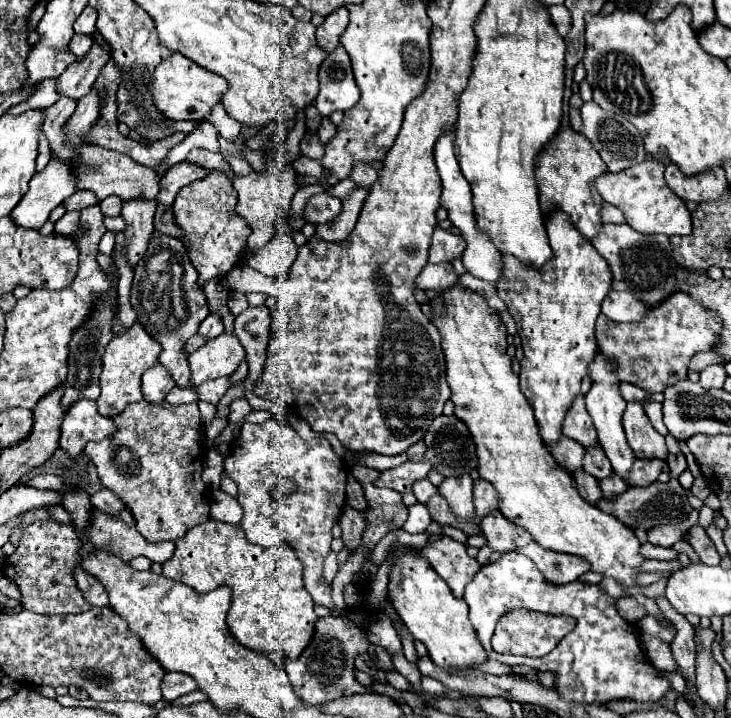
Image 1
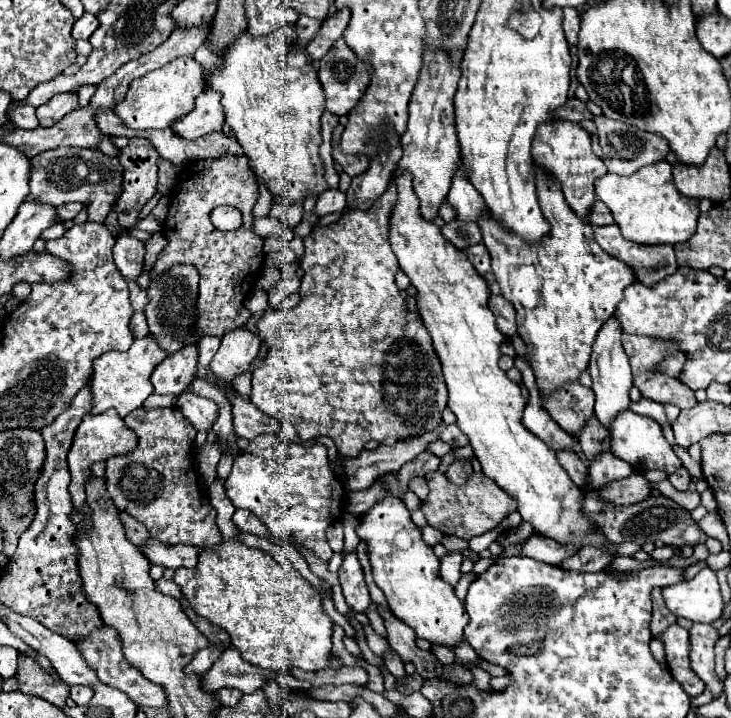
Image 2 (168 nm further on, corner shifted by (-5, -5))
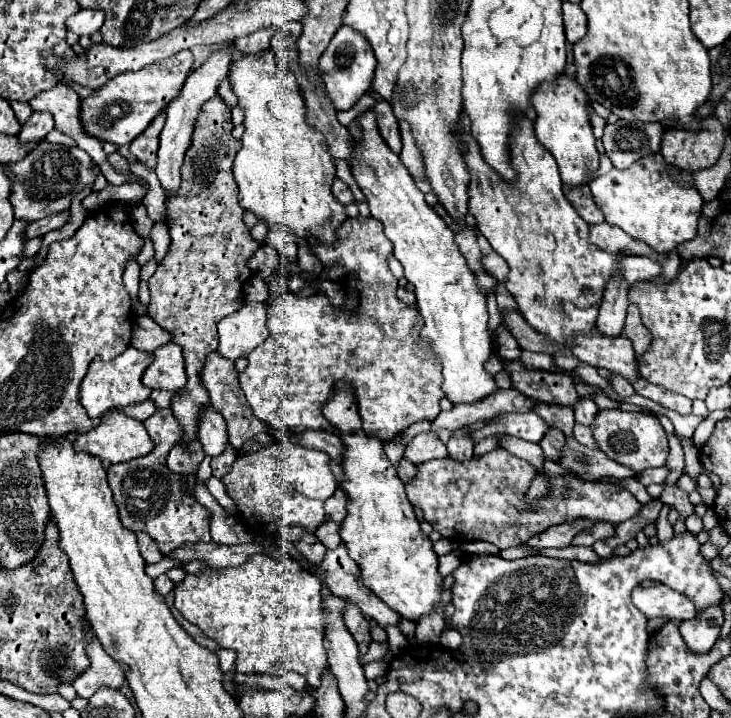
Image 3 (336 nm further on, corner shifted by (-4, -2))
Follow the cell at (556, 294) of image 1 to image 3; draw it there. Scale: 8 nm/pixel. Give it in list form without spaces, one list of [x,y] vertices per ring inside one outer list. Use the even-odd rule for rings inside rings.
[[[461,113],[461,141],[465,145],[465,161],[471,173],[469,213],[477,219],[477,229],[491,243],[493,251],[507,261],[509,275],[507,275],[505,287],[515,297],[519,313],[537,333],[545,335],[547,343],[555,343],[561,347],[561,351],[569,351],[581,339],[585,339],[583,335],[587,335],[597,323],[597,313],[601,307],[605,287],[609,279],[615,275],[615,271],[619,271],[629,285],[643,279],[655,279],[661,273],[661,267],[647,257],[613,255],[613,253],[601,251],[589,241],[589,225],[577,215],[577,211],[567,201],[563,193],[563,183],[559,177],[559,167],[553,155],[549,155],[549,151],[545,151],[545,147],[541,147],[541,143],[537,141],[533,133],[533,123],[527,117],[519,119],[517,127],[511,133],[511,153],[513,153],[511,159],[517,171],[517,183],[503,181],[481,159],[479,147],[469,133],[469,119],[463,113]]]

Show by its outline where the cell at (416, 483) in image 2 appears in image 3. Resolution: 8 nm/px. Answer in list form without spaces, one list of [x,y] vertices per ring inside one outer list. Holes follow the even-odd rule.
[[[401,459],[401,463],[397,465],[397,475],[399,475],[399,479],[403,483],[411,483],[415,479],[415,475],[417,475],[417,467],[413,463]]]

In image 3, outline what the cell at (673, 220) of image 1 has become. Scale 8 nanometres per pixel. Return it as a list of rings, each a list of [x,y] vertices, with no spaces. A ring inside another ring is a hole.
[[[661,153],[643,157],[623,171],[611,169],[595,177],[589,187],[607,223],[621,227],[627,235],[647,243],[657,253],[671,251],[697,235],[703,197],[693,185],[693,175],[665,163]]]

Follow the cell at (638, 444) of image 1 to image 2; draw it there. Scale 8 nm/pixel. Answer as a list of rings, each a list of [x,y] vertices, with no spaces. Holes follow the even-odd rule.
[[[622,410],[618,412],[618,416],[610,422],[610,452],[614,456],[618,456],[620,460],[628,462],[634,470],[664,470],[666,474],[672,474],[674,470],[678,470],[680,458],[674,454],[672,446],[666,442],[662,428],[656,420],[634,414],[632,410]]]

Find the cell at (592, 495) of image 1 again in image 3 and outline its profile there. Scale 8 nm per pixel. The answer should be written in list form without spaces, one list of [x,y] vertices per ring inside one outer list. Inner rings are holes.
[[[551,427],[549,433],[539,441],[545,457],[551,459],[551,461],[555,461],[555,463],[559,463],[561,451],[563,451],[563,447],[565,447],[565,439],[567,439],[567,437],[565,437],[559,429],[553,429],[553,427]]]

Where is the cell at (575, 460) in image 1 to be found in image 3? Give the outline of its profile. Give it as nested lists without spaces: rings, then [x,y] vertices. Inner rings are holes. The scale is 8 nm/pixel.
[[[527,411],[527,413],[507,413],[507,415],[499,417],[495,423],[475,430],[472,438],[474,444],[477,444],[487,435],[505,433],[505,435],[513,435],[513,437],[519,437],[525,441],[539,443],[547,431],[549,431],[549,425],[537,413]]]

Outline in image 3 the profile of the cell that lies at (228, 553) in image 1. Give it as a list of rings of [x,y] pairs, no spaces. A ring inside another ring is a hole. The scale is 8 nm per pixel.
[[[257,553],[241,567],[227,567],[225,571],[203,569],[199,575],[187,573],[185,579],[175,585],[173,593],[175,607],[187,621],[199,625],[205,635],[213,637],[221,647],[237,651],[237,671],[277,675],[279,669],[285,669],[303,675],[309,685],[319,687],[321,673],[327,669],[327,655],[323,647],[325,615],[321,607],[321,579],[305,571],[297,561],[287,559],[281,563],[273,557]]]

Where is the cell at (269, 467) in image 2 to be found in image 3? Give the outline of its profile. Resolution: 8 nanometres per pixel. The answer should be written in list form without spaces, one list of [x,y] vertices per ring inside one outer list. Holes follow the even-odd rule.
[[[273,441],[269,445],[263,445],[259,451],[249,453],[249,455],[239,455],[237,461],[233,463],[233,469],[229,471],[227,477],[223,477],[225,489],[229,497],[235,501],[239,507],[245,523],[253,527],[253,531],[261,533],[278,534],[280,527],[290,527],[299,525],[305,527],[309,533],[315,533],[317,527],[325,521],[325,511],[323,503],[335,493],[337,481],[329,469],[329,455],[317,449],[307,449],[307,447],[297,447],[295,443],[289,441]]]

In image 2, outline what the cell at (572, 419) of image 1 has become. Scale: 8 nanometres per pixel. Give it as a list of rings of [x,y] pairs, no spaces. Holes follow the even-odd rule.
[[[568,382],[560,390],[554,390],[550,396],[542,396],[542,406],[544,410],[552,416],[552,420],[558,422],[568,434],[578,434],[586,422],[594,414],[594,392],[580,382]]]

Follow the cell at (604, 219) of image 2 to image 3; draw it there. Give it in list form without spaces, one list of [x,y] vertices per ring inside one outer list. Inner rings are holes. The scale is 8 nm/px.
[[[581,185],[581,187],[563,187],[565,191],[565,197],[569,199],[569,203],[575,207],[575,211],[589,223],[589,225],[595,225],[595,223],[601,223],[605,217],[603,217],[603,211],[597,207],[597,203],[593,201],[593,195],[589,191],[587,185]]]

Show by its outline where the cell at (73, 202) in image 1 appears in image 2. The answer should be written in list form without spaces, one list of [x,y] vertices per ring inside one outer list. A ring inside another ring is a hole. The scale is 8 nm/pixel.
[[[70,202],[70,204],[66,204],[66,206],[58,206],[58,208],[56,208],[56,216],[58,216],[60,222],[68,222],[68,220],[74,220],[80,210],[82,210],[82,204]]]

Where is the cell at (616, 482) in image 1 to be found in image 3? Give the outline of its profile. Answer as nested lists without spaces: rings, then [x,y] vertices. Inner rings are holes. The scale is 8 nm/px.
[[[575,423],[573,435],[575,435],[575,439],[577,439],[577,441],[579,441],[581,445],[599,449],[599,447],[597,447],[597,443],[595,443],[595,439],[593,439],[593,433],[591,433],[591,429],[589,429],[589,427],[585,427],[585,425],[579,425],[579,423]]]

